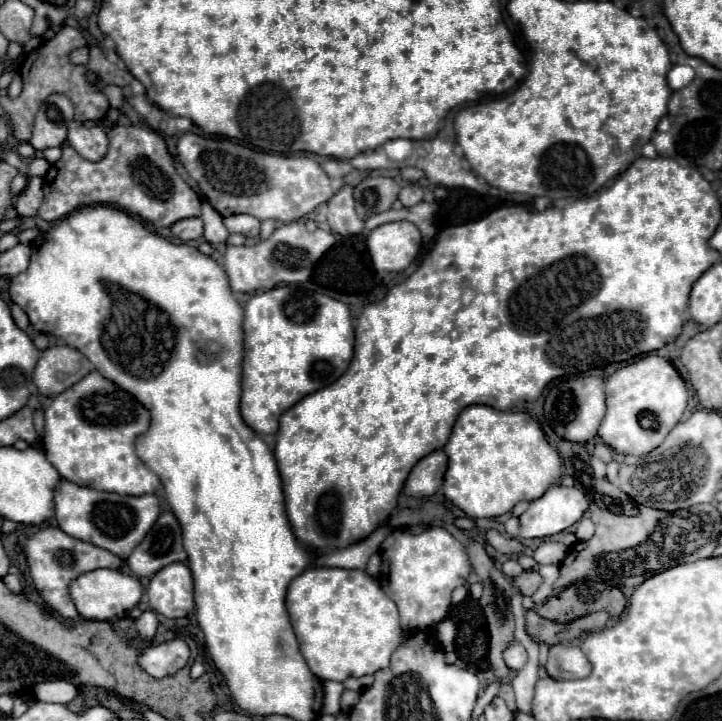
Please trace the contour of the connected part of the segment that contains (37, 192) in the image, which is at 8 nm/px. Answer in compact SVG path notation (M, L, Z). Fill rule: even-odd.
M39 176L29 178L29 184L27 184L25 192L21 192L15 200L15 210L21 216L37 216L37 210L39 210L41 200L43 200L41 186L43 186L43 180Z

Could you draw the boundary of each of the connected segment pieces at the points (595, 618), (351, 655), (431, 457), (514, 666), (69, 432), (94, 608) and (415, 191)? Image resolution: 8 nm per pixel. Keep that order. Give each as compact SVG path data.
M535 610L527 612L527 632L535 640L545 642L547 646L557 644L559 640L571 640L573 642L575 638L579 638L579 636L583 636L587 632L601 630L603 626L607 626L607 622L609 622L609 612L607 610L581 616L581 618L573 620L573 622L567 622L567 624L559 624L559 622L541 618Z
M307 568L289 584L287 610L301 654L319 680L343 682L349 676L375 674L387 668L403 636L395 602L363 570Z
M443 450L427 454L415 464L405 480L403 492L413 498L427 498L435 494L443 484L443 472L447 470L447 456Z
M513 640L503 652L503 660L511 670L521 670L525 666L525 662L527 662L527 652L517 640Z
M93 370L57 394L49 408L45 408L45 456L65 480L79 486L123 496L153 494L161 484L159 476L151 472L135 452L135 440L147 432L149 424L151 414L135 396Z
M93 570L79 576L71 584L71 598L79 614L87 620L115 620L125 616L127 610L135 608L145 594L145 586L139 578L123 574L121 570Z
M409 184L409 186L403 186L401 192L399 192L399 200L403 202L403 206L415 206L417 202L423 200L423 190L419 184Z

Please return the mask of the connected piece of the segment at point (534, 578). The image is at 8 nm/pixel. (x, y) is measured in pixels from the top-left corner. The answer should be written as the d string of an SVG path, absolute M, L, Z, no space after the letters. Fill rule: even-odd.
M525 570L525 572L521 572L517 578L513 578L513 582L515 582L515 588L523 594L523 596L531 596L539 586L541 586L541 576L539 576L539 572L529 572L529 570Z

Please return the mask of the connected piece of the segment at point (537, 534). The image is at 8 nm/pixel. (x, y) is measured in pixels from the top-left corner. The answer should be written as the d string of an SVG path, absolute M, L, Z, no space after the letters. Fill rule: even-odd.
M555 484L519 516L521 538L545 538L563 532L575 524L587 508L589 500L581 488Z

